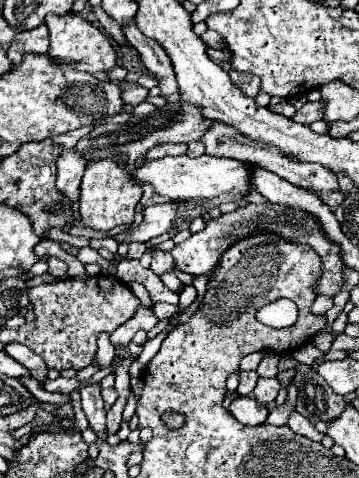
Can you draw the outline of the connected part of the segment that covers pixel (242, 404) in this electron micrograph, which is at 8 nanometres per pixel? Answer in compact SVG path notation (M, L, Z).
M235 398L231 402L231 414L245 426L257 426L263 424L269 410L265 404L259 404L255 398Z

